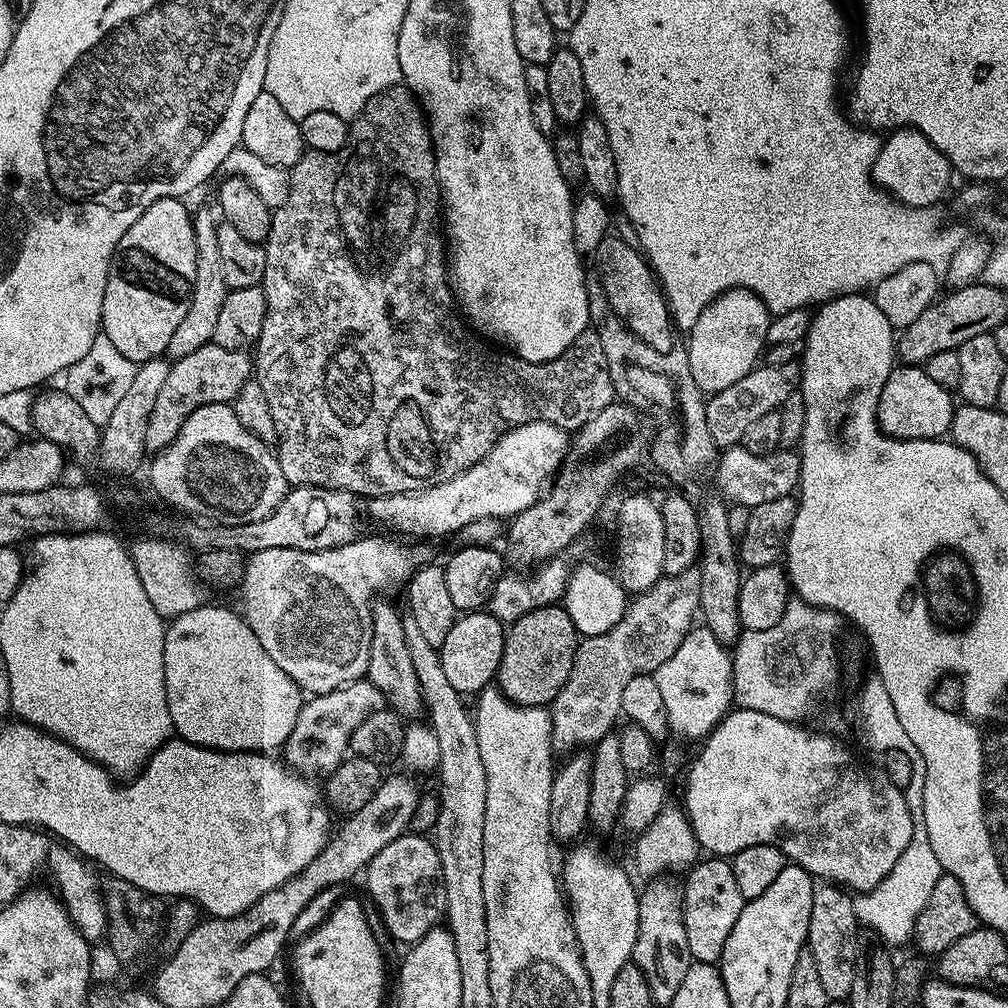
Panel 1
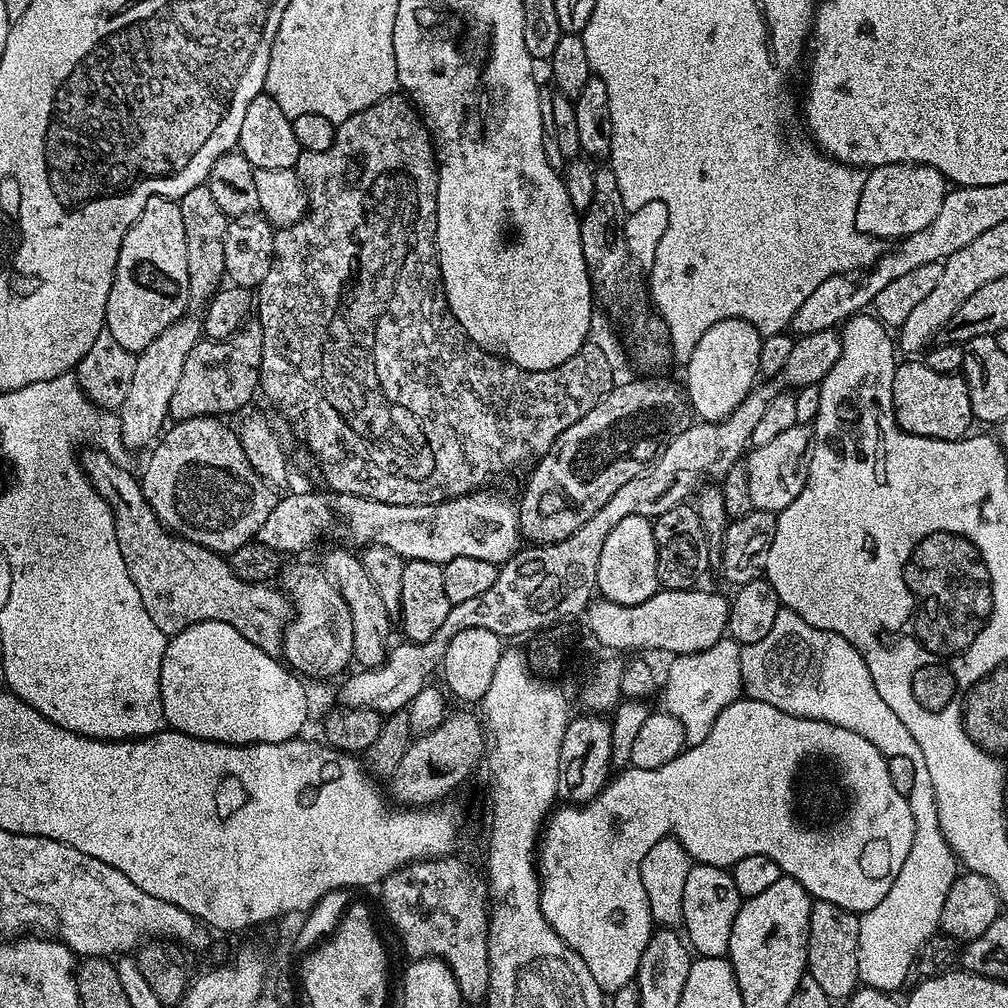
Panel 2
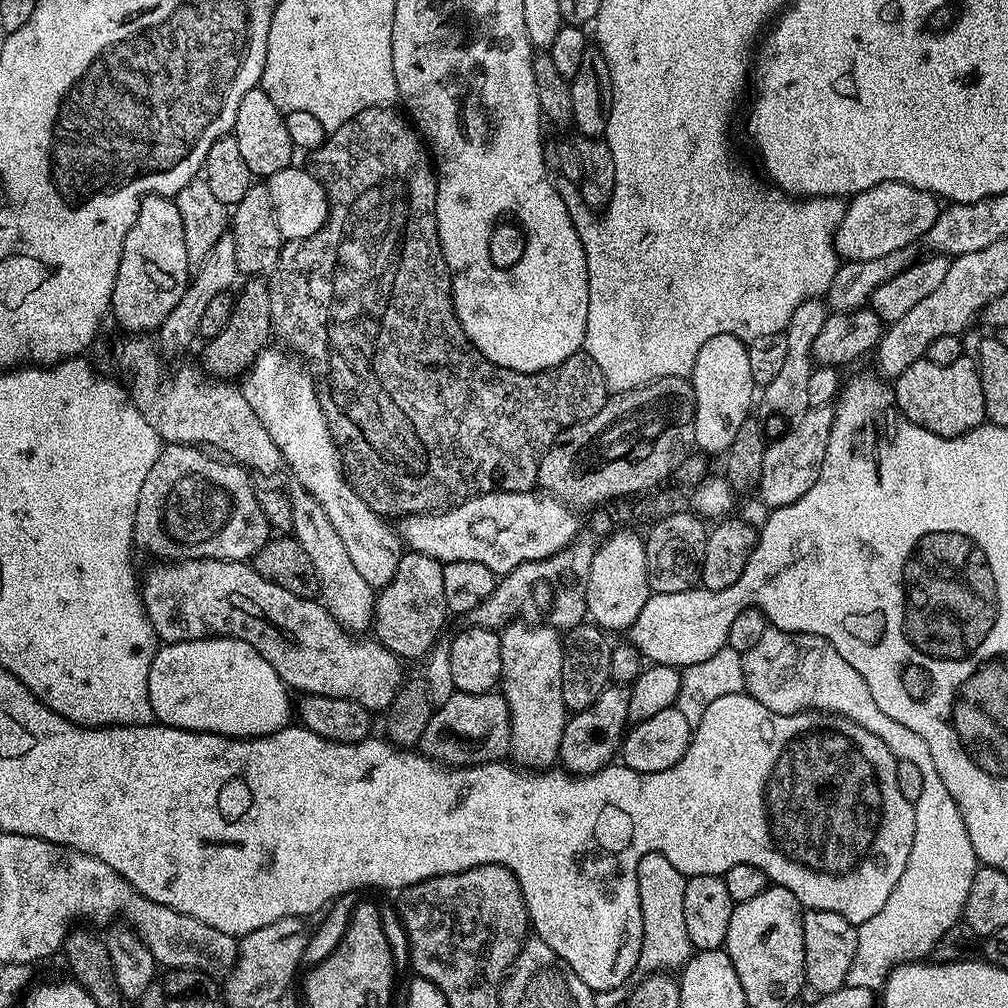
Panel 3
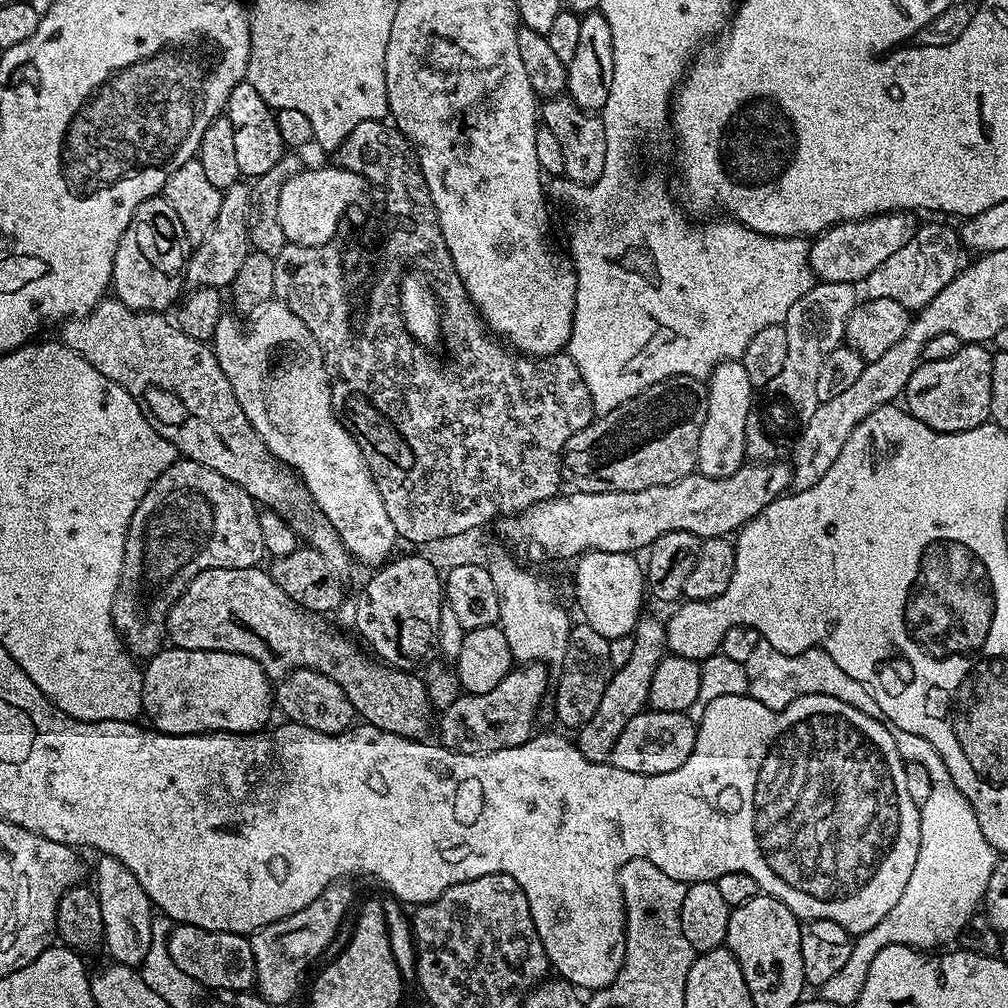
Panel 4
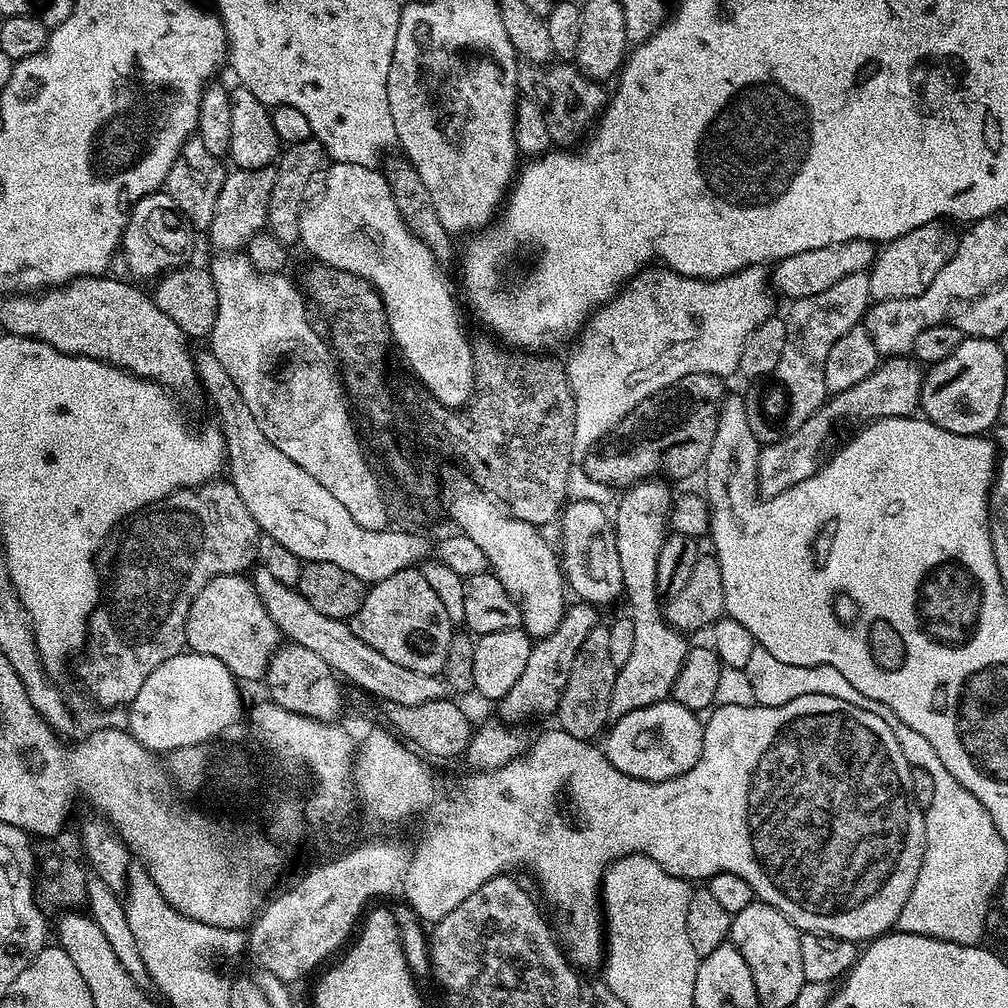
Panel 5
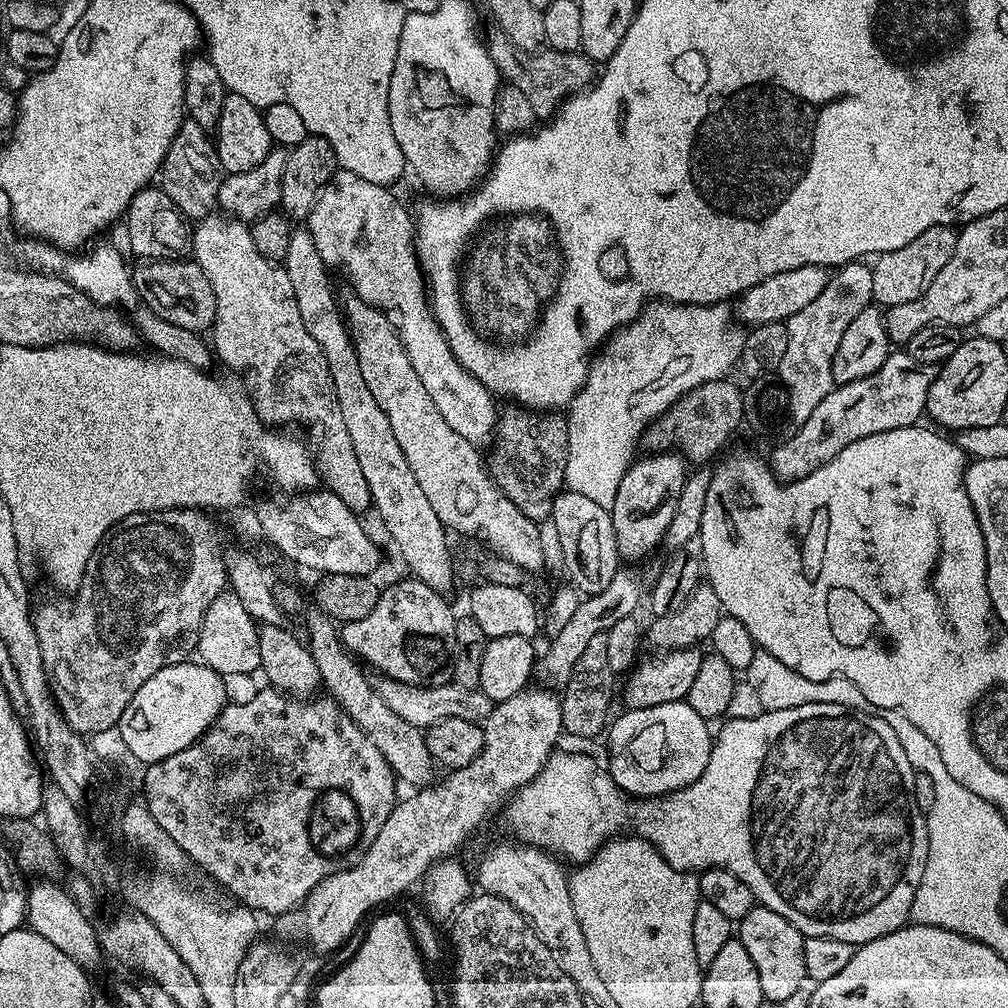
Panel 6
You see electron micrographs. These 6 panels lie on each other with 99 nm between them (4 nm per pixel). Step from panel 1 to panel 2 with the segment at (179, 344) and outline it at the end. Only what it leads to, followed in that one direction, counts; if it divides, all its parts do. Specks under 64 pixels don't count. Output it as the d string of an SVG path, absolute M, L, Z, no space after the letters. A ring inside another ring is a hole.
M207 183L194 186L194 190L186 190L186 194L179 197L178 203L182 210L182 223L186 229L186 274L190 274L188 298L193 305L204 306L225 279L226 258L222 251L222 242L226 242L230 218L222 214L221 208L214 203Z

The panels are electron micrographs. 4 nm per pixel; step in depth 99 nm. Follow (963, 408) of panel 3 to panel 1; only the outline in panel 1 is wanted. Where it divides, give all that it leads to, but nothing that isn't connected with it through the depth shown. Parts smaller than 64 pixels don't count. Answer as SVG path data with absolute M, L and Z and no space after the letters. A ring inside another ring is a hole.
M893 367L890 378L882 386L882 394L878 398L876 421L880 431L886 436L892 436L895 440L939 440L947 437L952 427L952 416L957 409L957 405L952 404L952 396L953 393L949 389L938 386L938 382L933 382L930 374L926 374L923 367Z

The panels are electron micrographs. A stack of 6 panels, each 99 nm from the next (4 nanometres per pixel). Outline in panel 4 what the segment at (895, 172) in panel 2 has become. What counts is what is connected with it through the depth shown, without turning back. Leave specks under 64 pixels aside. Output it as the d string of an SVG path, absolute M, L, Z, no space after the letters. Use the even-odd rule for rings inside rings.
M897 210L835 224L811 241L808 265L821 281L829 284L842 282L855 285L863 282L874 270L878 270L878 266L882 266L882 262L886 262L886 258L890 258L890 254L898 254L898 250L902 250L902 246L912 240L916 222L909 216L907 211Z

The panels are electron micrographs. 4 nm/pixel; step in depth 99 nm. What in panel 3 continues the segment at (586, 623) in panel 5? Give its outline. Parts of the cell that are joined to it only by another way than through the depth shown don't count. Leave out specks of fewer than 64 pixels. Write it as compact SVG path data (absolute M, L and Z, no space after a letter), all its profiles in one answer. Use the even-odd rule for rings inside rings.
M455 691L445 704L439 705L429 718L418 743L421 753L449 766L500 762L512 746L512 723L508 703L499 691L466 694Z

